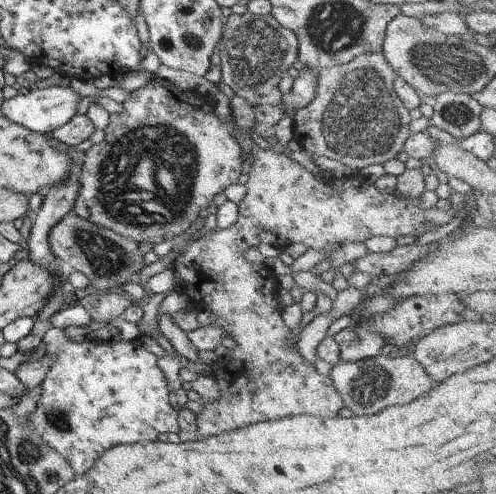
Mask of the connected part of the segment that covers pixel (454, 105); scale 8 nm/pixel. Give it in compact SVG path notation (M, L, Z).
M447 91L430 100L433 107L430 124L460 141L480 130L480 104L469 94Z

